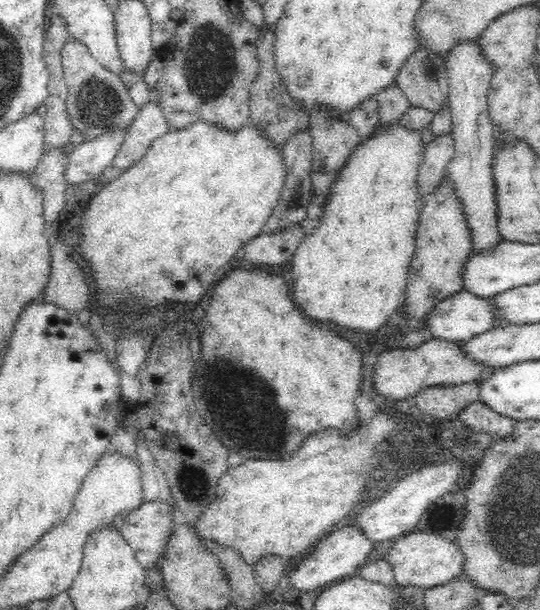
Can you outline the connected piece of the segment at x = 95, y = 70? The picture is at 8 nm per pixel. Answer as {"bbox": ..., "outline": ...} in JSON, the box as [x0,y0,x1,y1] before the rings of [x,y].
{"bbox":[61,38,140,142],"outline":[[[68,38],[61,55],[62,78],[68,91],[66,114],[73,131],[77,129],[89,142],[104,138],[105,134],[116,133],[117,130],[127,130],[139,114],[140,107],[132,101],[121,75],[105,69],[75,38]]]}

